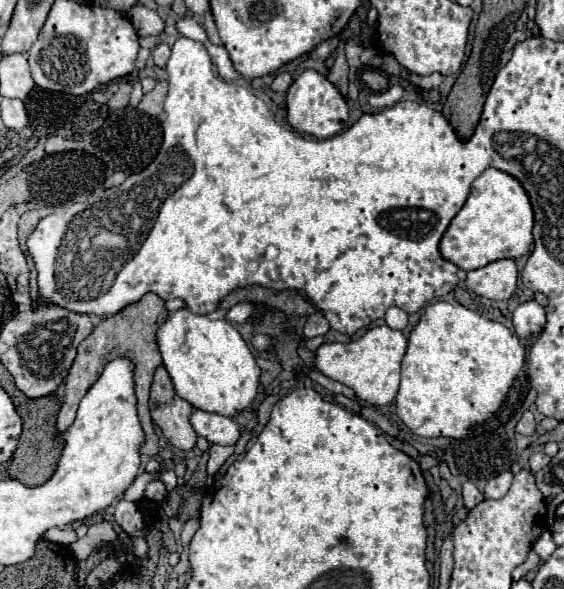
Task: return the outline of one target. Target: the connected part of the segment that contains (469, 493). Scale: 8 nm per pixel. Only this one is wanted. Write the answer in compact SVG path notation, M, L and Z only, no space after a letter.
M466 482L466 484L462 486L462 498L464 498L464 506L466 506L468 510L472 510L476 504L480 504L480 502L484 500L482 492L480 492L472 482Z

